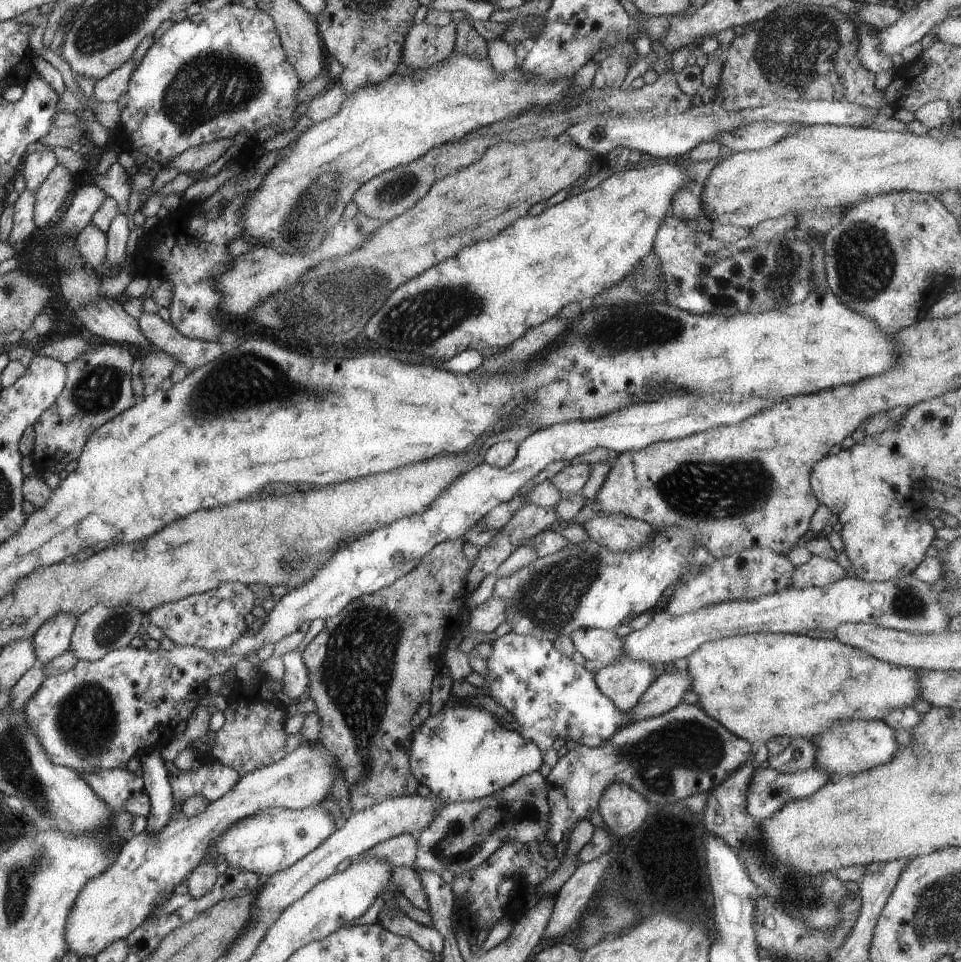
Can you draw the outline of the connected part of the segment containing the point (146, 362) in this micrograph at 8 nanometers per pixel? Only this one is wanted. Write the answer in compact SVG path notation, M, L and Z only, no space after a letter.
M158 349L146 352L141 369L142 380L148 390L155 389L163 380L170 377L178 362L167 352Z

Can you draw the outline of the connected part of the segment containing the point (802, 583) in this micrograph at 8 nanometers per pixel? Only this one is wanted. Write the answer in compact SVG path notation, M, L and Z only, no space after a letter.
M812 555L808 562L795 567L792 585L794 589L825 587L847 576L845 568L836 561Z

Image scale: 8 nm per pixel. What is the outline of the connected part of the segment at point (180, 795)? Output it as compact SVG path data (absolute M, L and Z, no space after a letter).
M216 761L202 765L195 772L180 771L170 776L169 781L176 802L185 801L192 795L200 795L212 802L228 794L240 779L236 770Z

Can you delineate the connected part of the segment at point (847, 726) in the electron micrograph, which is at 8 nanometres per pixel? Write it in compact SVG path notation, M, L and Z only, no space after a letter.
M846 719L836 721L810 742L815 744L815 764L829 777L832 775L853 775L886 764L898 752L900 745L894 737L894 729L882 719Z

